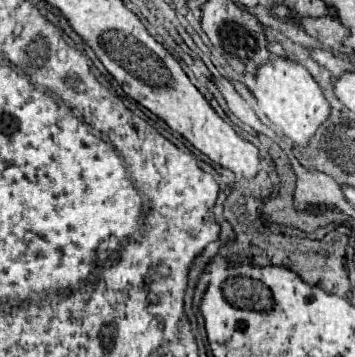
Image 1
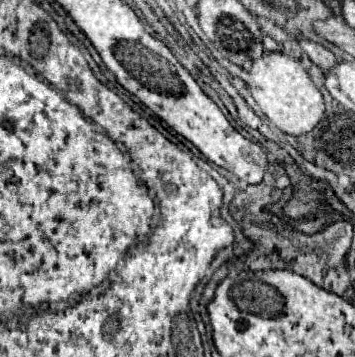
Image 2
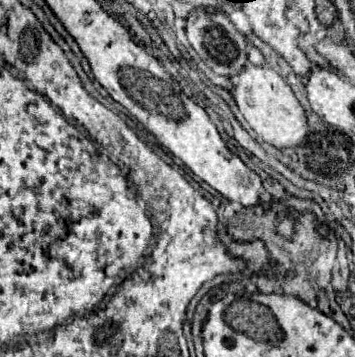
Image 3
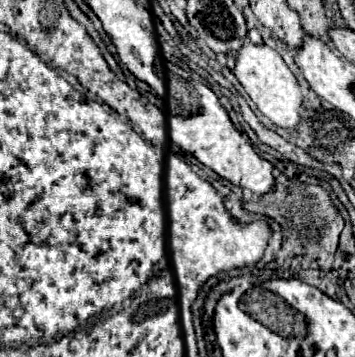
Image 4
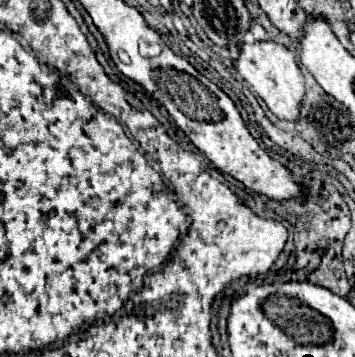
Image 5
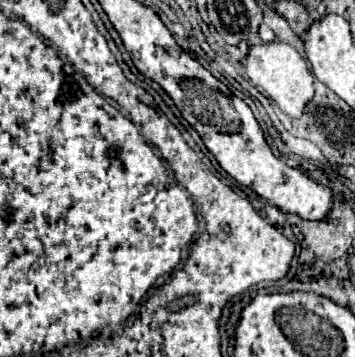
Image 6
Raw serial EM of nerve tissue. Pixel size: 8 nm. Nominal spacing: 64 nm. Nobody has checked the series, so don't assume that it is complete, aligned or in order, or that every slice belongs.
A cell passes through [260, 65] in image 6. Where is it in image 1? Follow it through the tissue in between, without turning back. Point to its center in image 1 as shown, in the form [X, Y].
[287, 94]

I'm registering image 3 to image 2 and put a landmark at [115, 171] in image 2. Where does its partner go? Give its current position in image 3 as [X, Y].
[103, 186]

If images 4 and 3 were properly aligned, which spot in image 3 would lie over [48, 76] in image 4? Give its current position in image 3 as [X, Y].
[29, 91]

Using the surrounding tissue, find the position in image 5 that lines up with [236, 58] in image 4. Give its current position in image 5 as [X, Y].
[242, 57]

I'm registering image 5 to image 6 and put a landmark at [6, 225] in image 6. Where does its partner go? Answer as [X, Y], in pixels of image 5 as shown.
[0, 230]

